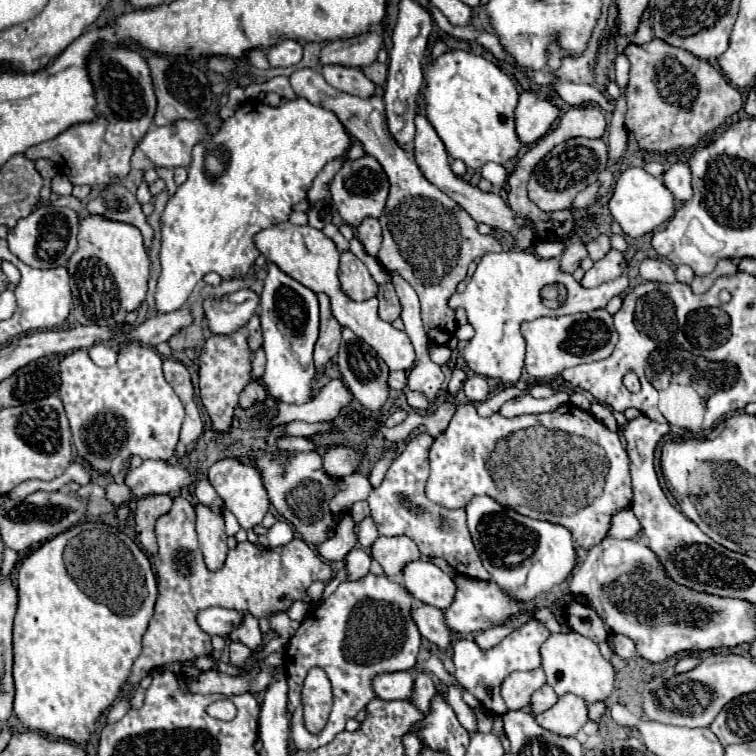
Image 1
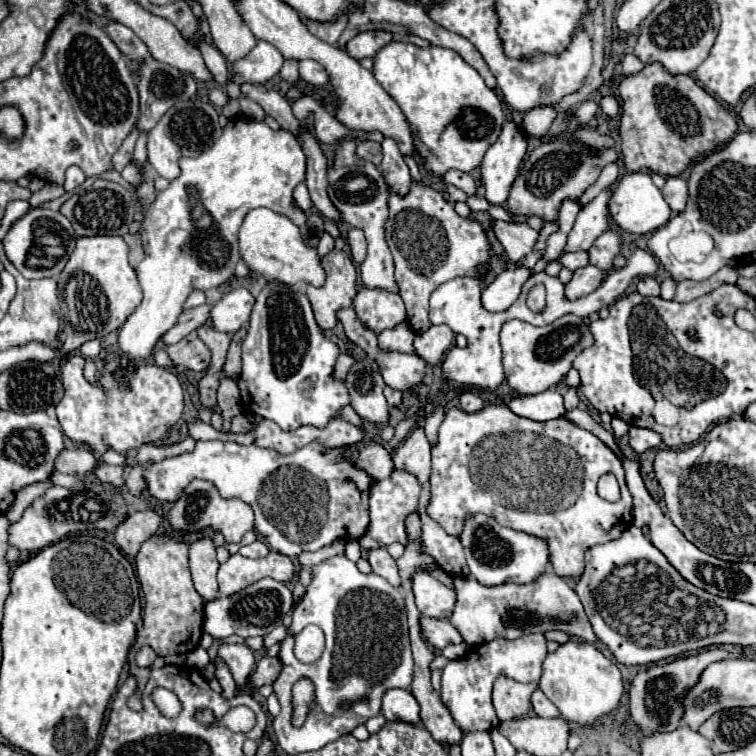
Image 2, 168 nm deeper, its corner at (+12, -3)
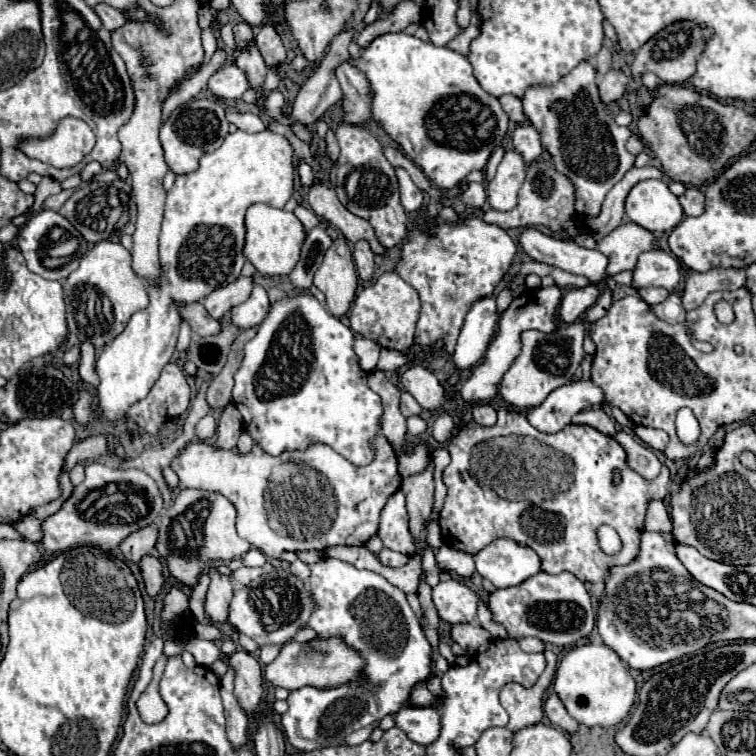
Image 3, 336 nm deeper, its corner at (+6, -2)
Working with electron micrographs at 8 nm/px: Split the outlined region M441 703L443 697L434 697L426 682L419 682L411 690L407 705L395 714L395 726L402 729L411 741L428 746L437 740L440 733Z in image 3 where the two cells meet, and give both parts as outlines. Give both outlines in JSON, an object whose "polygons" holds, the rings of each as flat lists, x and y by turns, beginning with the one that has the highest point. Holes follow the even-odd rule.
{"polygons":[[[426,682,415,685,414,690,411,690,411,697,407,700,407,704,420,707,440,707,441,703,443,703,443,697,434,697,434,694,427,689]],[[407,704,394,716,395,726,411,741,428,746,437,740,441,728,440,707,420,707]]]}

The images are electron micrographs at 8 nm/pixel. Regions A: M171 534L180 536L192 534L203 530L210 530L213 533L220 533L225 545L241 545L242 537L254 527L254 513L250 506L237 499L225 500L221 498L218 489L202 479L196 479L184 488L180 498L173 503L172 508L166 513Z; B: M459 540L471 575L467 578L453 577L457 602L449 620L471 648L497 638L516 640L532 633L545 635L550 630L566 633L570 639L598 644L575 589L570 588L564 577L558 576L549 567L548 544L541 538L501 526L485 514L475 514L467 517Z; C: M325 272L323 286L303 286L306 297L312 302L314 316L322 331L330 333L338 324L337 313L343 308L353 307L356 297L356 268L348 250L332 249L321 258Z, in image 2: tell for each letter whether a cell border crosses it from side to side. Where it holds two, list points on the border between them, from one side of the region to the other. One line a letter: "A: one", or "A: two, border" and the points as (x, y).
A: one
B: two, border (548, 566), (527, 583), (506, 582), (498, 585), (484, 585), (470, 575)
C: one

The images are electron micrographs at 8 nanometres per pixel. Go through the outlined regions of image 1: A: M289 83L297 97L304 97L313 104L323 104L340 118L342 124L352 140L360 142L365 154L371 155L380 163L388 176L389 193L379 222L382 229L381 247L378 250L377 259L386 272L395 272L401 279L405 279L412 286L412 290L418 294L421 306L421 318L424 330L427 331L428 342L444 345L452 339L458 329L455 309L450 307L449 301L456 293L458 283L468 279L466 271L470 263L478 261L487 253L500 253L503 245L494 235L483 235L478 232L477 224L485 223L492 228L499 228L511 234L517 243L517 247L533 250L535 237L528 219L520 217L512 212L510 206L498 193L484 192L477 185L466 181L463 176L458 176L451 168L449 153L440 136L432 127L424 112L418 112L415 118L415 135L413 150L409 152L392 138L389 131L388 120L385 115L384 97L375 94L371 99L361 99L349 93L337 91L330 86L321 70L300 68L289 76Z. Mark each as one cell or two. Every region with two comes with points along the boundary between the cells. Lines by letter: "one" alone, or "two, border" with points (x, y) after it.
A: two, border (412, 152), (413, 161), (421, 173), (450, 196), (477, 223)

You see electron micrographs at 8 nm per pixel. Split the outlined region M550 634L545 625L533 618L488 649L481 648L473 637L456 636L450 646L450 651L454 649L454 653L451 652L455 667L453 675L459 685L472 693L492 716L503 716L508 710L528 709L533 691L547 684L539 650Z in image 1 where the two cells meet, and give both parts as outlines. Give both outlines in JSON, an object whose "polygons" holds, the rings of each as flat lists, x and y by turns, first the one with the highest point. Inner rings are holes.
{"polygons":[[[533,618,524,627,516,629,513,634,488,649,481,648,473,637,456,636,450,646,450,651,454,649,454,653,451,652,451,660,455,667,453,675,456,676,459,685,472,693,490,715,503,716,508,707,501,694,501,683,514,671,526,672,541,668,540,646,550,634,545,625]],[[542,668,533,671,514,671,501,683,501,694,508,710,528,709,533,691,547,684]]]}

